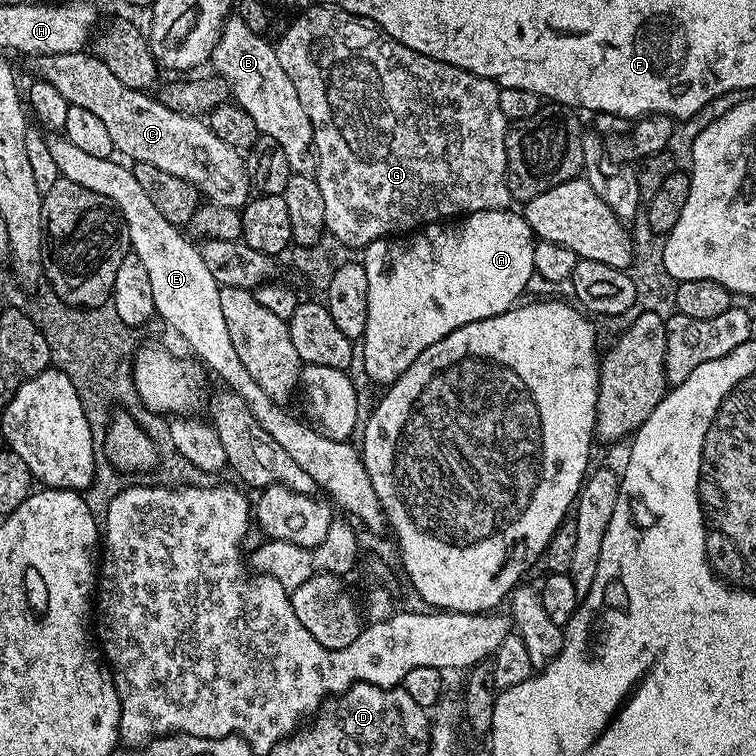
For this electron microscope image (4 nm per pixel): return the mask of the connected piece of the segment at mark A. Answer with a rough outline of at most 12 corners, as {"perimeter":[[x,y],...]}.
{"perimeter":[[519,211],[363,249],[364,372],[393,384],[534,279]]}

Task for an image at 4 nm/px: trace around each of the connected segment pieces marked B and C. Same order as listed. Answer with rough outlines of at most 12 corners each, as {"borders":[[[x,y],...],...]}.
{"borders":[[[225,20],[211,67],[293,173],[312,123],[267,37]],[[95,53],[29,59],[113,149],[240,210],[245,157],[201,117],[123,86]]]}

